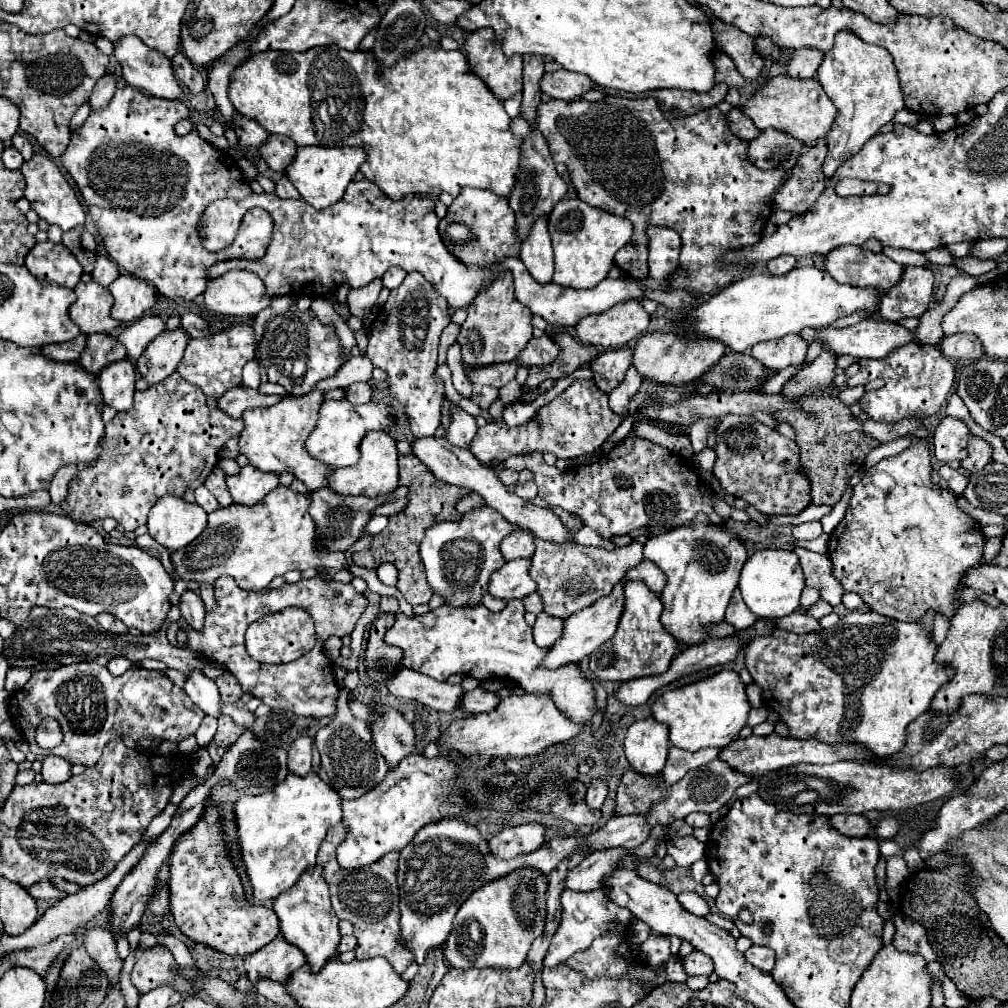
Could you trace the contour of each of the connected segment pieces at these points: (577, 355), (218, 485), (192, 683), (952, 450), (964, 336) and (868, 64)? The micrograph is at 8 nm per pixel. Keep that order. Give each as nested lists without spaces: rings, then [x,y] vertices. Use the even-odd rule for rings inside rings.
[[[557,335],[555,341],[561,347],[559,359],[555,363],[551,363],[551,365],[545,365],[545,367],[531,367],[529,369],[529,377],[527,377],[527,385],[529,387],[537,387],[545,379],[553,379],[555,381],[555,379],[561,379],[565,375],[571,375],[583,363],[589,363],[591,359],[595,359],[595,355],[599,355],[595,347],[591,347],[591,345],[585,347],[585,345],[577,343],[569,335]]]
[[[215,467],[215,471],[211,471],[211,475],[205,481],[205,487],[217,497],[221,507],[227,507],[229,503],[233,503],[229,491],[227,491],[227,485],[225,485],[225,473],[219,467]]]
[[[203,673],[189,675],[183,689],[191,697],[191,701],[197,707],[201,707],[207,715],[211,715],[211,717],[221,715],[221,697],[219,697],[219,691],[217,691],[217,685],[213,679],[205,677]]]
[[[945,415],[933,433],[935,457],[939,461],[951,459],[965,459],[967,457],[967,441],[971,437],[971,429],[965,425],[963,419]]]
[[[959,333],[959,335],[949,335],[943,339],[943,351],[945,357],[955,357],[955,359],[971,359],[977,361],[981,357],[985,357],[985,349],[979,343],[979,339],[975,339],[975,335],[971,333]]]
[[[843,29],[835,35],[833,49],[825,55],[823,63],[817,69],[817,81],[823,85],[825,93],[839,109],[839,115],[827,135],[829,151],[823,163],[823,173],[831,177],[837,167],[843,165],[851,155],[859,153],[861,147],[883,125],[887,125],[897,111],[905,109],[905,101],[889,51],[877,45],[867,45],[849,29]]]

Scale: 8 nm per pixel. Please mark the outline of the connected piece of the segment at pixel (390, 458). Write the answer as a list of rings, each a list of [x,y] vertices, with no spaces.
[[[371,431],[365,435],[361,447],[361,457],[355,465],[337,469],[329,479],[329,487],[341,495],[365,495],[365,497],[381,497],[389,499],[399,487],[399,451],[391,435],[383,431]]]

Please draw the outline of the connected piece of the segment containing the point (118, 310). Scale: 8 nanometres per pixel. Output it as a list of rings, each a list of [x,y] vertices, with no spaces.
[[[119,275],[109,285],[109,291],[115,297],[111,317],[119,319],[121,323],[137,321],[157,303],[155,287],[133,275]]]

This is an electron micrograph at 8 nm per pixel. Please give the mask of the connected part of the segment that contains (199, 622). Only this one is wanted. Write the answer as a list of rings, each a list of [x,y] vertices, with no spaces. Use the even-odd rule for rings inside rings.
[[[187,591],[183,597],[181,597],[181,615],[183,619],[187,621],[187,625],[195,631],[201,631],[203,629],[203,621],[205,621],[205,607],[203,607],[203,601],[193,593],[193,591]]]

